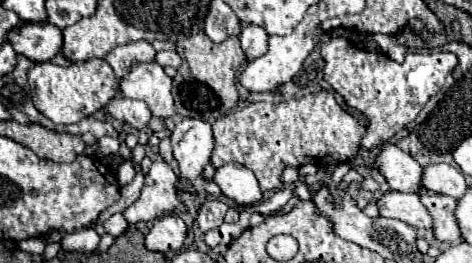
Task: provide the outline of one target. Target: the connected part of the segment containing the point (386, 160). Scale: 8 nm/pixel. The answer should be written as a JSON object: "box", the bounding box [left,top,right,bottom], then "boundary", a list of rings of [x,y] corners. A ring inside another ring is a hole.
{"box":[377,144,421,192],"boundary":[[[385,144],[377,158],[377,170],[385,176],[387,184],[399,192],[419,192],[421,190],[421,166],[411,154],[403,152],[397,144]]]}

